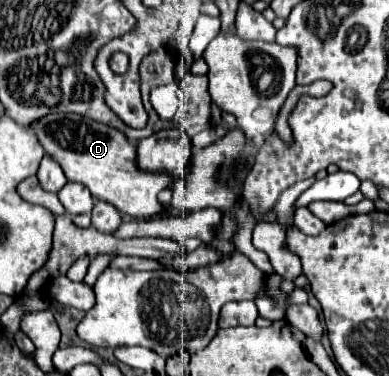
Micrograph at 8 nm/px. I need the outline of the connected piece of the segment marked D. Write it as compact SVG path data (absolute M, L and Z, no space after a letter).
M49 113L29 125L29 131L37 135L45 155L51 155L61 167L67 181L85 185L95 199L111 203L121 213L147 219L163 211L157 193L169 187L171 177L165 173L143 173L135 167L135 145L119 131L103 127L101 123L75 113Z

